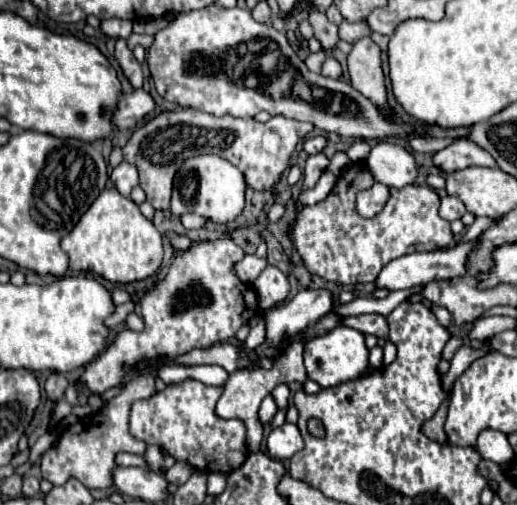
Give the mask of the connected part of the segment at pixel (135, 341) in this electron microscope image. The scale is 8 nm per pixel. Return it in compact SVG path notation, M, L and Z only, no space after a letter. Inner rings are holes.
M214 239L214 241L202 241L192 243L186 251L174 255L170 269L166 277L156 283L140 301L140 315L144 321L142 331L120 331L114 341L106 345L106 349L88 363L84 375L80 377L80 383L86 385L92 393L102 393L118 383L124 381L128 369L132 369L138 361L148 357L180 357L192 349L208 349L214 343L224 343L236 335L236 331L256 313L258 299L252 289L252 285L238 279L234 273L234 265L244 259L244 249L236 245L232 239Z

